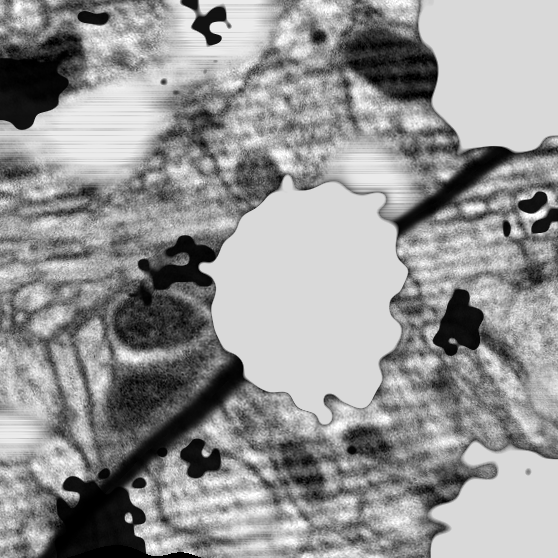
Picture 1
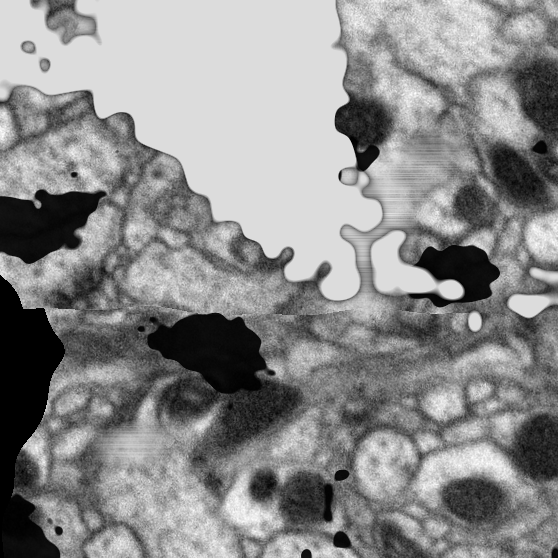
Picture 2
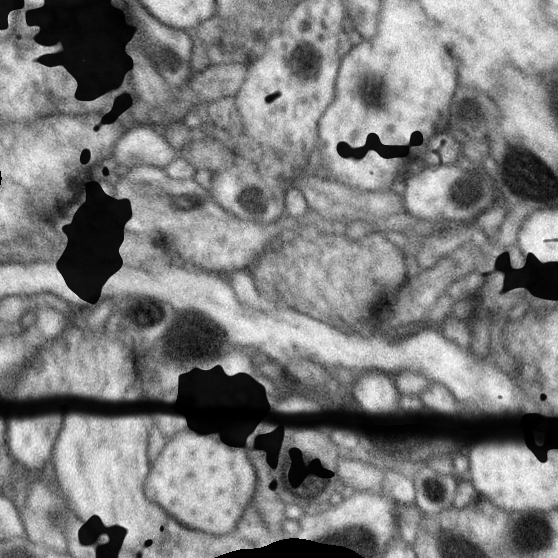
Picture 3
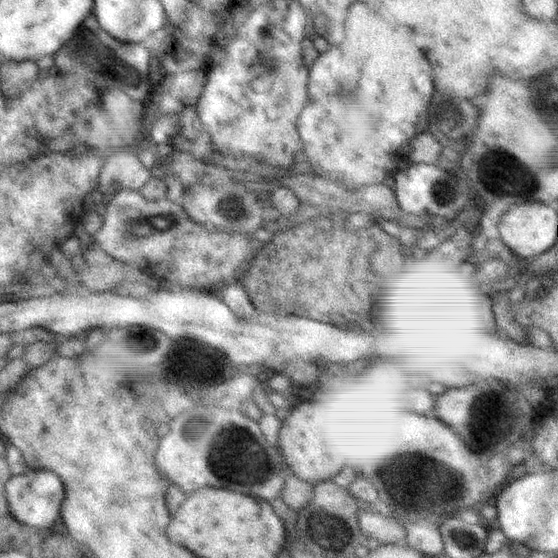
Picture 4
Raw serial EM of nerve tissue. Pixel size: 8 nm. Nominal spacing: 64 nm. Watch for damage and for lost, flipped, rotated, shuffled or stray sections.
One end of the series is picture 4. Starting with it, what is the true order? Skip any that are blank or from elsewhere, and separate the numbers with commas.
4, 3, 2, 1

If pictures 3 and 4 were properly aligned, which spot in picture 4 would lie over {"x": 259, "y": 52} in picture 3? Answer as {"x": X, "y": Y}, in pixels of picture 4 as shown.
{"x": 215, "y": 57}

